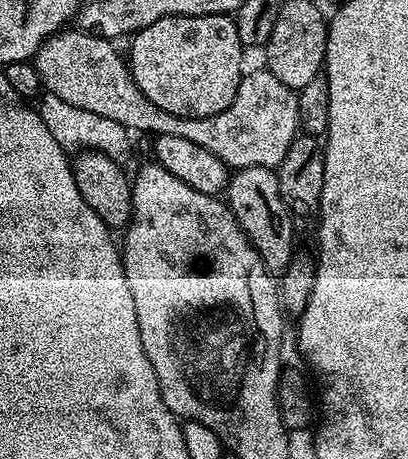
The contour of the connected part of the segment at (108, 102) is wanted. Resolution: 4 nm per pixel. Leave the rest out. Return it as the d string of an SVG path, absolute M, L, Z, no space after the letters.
M63 30L55 33L42 43L40 50L33 58L33 65L40 74L43 89L54 93L68 105L77 109L92 110L94 114L109 118L132 132L148 132L151 136L172 136L188 138L188 142L196 142L196 146L204 146L211 154L216 154L220 162L224 162L231 170L264 166L277 169L280 162L284 162L284 154L288 154L288 146L292 146L294 137L299 135L298 97L276 74L272 74L265 67L259 66L255 72L247 71L242 77L240 86L236 90L236 98L220 114L192 118L191 116L178 116L162 110L148 99L136 86L131 78L129 65L125 59L120 58L117 50L112 46L113 41L97 33L88 33L81 30Z

